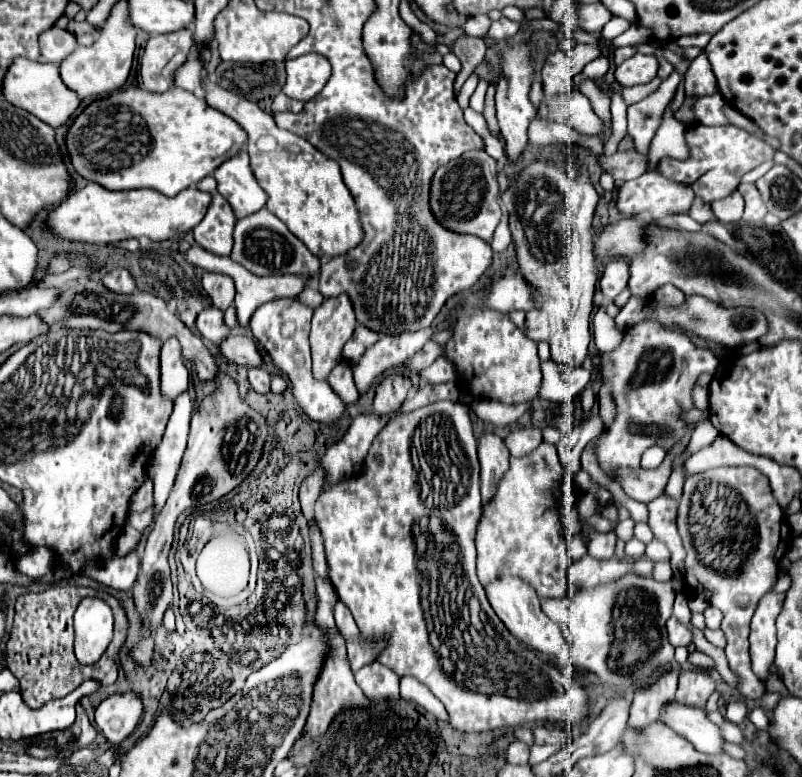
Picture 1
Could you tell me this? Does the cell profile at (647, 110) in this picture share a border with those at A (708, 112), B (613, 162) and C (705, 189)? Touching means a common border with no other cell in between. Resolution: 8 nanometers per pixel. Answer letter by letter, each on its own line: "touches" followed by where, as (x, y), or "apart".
A: apart
B: touches (640, 153)
C: apart

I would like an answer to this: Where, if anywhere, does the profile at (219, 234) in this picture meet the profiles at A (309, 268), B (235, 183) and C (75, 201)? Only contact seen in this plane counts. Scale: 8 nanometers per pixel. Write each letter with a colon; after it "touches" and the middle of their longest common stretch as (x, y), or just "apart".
A: touches (232, 237)
B: touches (228, 202)
C: touches (205, 212)

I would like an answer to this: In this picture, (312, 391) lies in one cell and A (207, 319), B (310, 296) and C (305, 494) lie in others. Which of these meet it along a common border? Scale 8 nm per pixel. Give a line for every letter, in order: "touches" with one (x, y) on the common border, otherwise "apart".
A: apart
B: touches (303, 303)
C: apart

